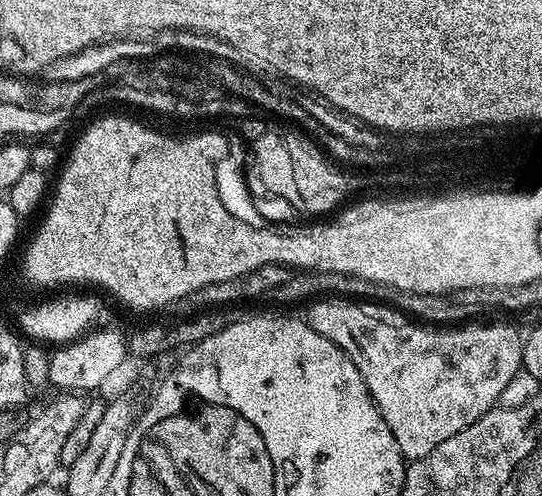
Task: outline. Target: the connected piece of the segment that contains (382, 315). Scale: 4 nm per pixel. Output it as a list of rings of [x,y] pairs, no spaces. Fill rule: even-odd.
[[[316,299],[308,307],[309,327],[333,341],[356,364],[372,402],[378,407],[386,427],[390,427],[401,455],[408,461],[430,455],[438,443],[446,443],[450,435],[458,435],[458,431],[482,419],[486,411],[497,408],[506,383],[522,369],[524,339],[521,330],[512,325],[461,324],[448,327],[452,329],[436,329],[440,327],[417,323],[391,304],[373,303],[368,299]]]

